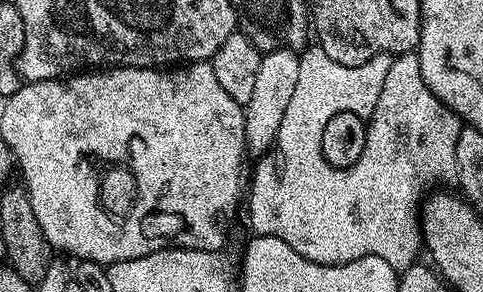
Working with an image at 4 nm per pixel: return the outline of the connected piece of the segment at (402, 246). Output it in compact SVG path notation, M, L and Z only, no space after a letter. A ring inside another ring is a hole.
M317 43L311 44L309 47L301 50L300 53L300 80L296 83L296 92L292 95L292 103L288 103L288 111L284 113L284 119L278 132L276 152L273 156L266 155L259 160L262 162L259 163L254 171L254 182L252 182L251 185L249 182L248 185L248 197L250 193L250 225L254 228L253 232L260 237L275 237L276 239L280 239L282 244L292 247L300 255L304 255L306 261L315 261L323 267L379 257L380 259L384 259L384 263L388 263L388 267L392 267L400 275L408 267L416 264L419 260L418 252L421 254L424 249L422 227L420 224L420 206L424 200L422 188L424 188L429 181L446 181L449 177L451 180L451 178L455 176L456 139L460 139L460 131L463 127L464 122L462 118L451 111L451 109L427 87L424 81L424 75L420 73L420 59L418 58L417 52L400 53L395 57L388 53L381 53L372 59L368 59L368 63L364 63L363 65L345 65L344 63L336 63L332 59L328 59L328 55L324 55L321 45ZM400 71L402 71L402 95L400 95L400 93L396 95L396 93L384 91L384 85L392 87L392 79L396 79L396 75L400 75ZM366 89L376 98L374 101L374 114L368 117L368 161L370 157L370 165L366 165L367 163L359 163L347 169L334 169L327 163L322 154L324 127L328 123L328 119L332 119L332 115L336 115L340 111L348 111L349 109L366 111L366 108L370 105L369 99L366 98Z

